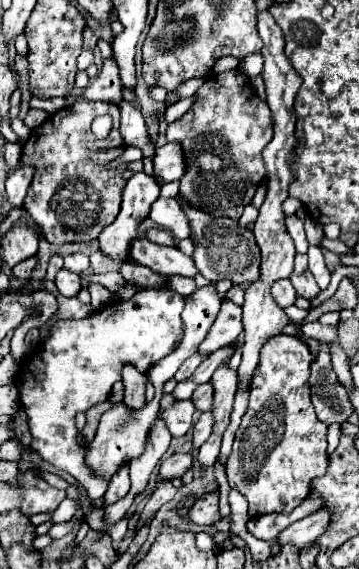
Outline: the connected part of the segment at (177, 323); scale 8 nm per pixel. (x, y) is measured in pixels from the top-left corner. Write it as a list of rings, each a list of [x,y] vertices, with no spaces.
[[[141,289],[127,301],[113,301],[109,307],[93,311],[85,319],[61,319],[49,329],[47,339],[19,363],[19,401],[31,431],[31,449],[57,469],[75,477],[91,499],[101,499],[109,487],[107,479],[97,479],[85,467],[87,447],[77,441],[75,415],[105,401],[113,383],[121,381],[123,365],[133,365],[141,373],[169,355],[183,337],[181,311],[185,297],[177,291]]]

